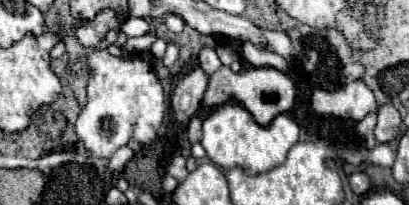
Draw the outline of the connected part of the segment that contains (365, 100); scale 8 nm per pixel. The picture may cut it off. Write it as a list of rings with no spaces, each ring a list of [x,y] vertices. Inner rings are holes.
[[[359,79],[345,83],[335,91],[315,89],[311,95],[313,111],[323,117],[361,121],[369,111],[377,107],[373,91]]]

